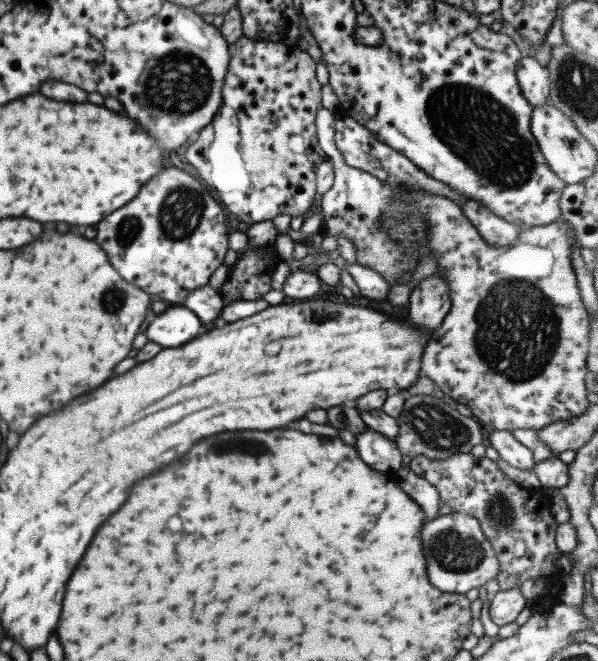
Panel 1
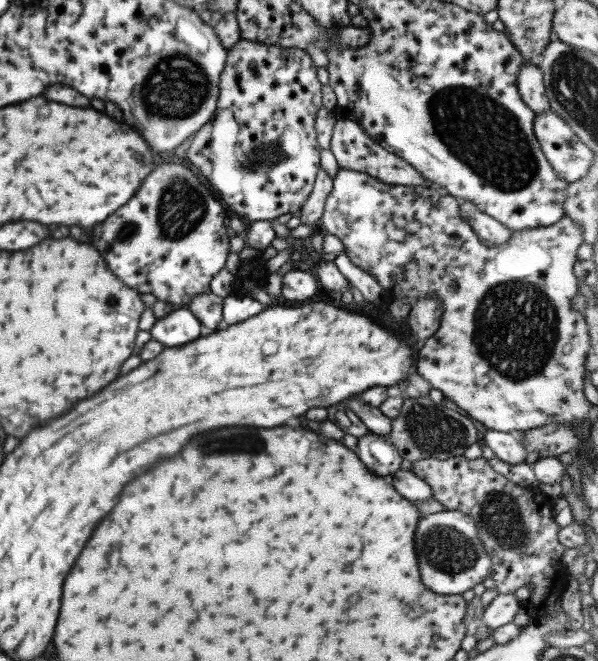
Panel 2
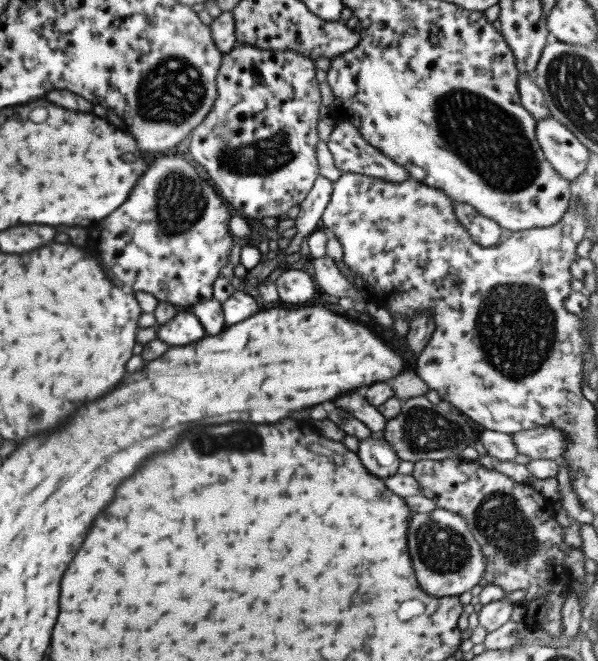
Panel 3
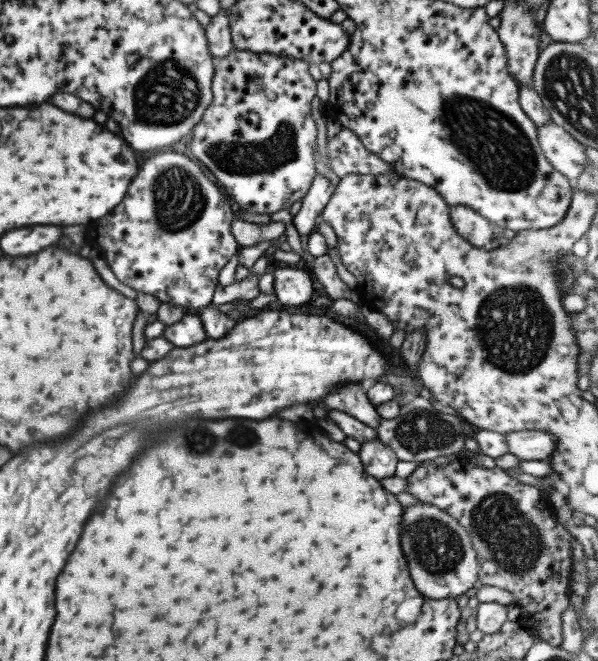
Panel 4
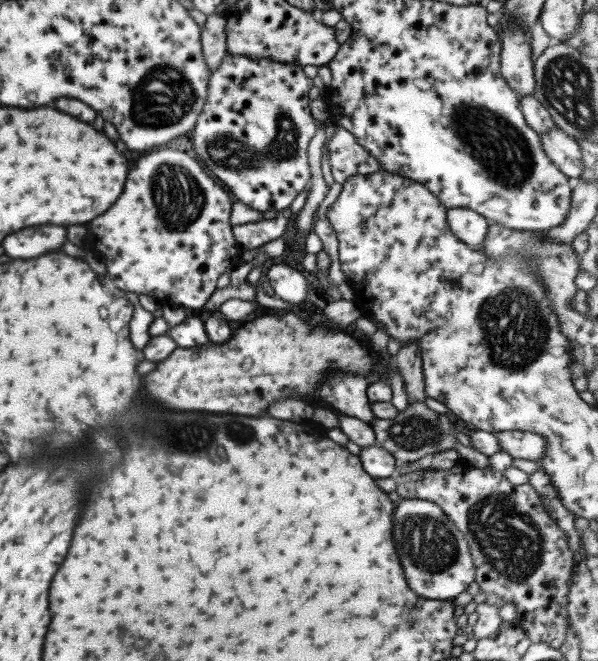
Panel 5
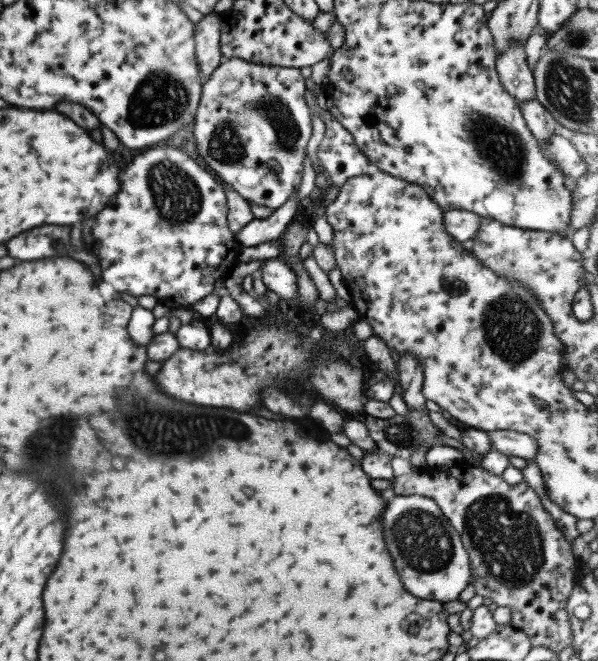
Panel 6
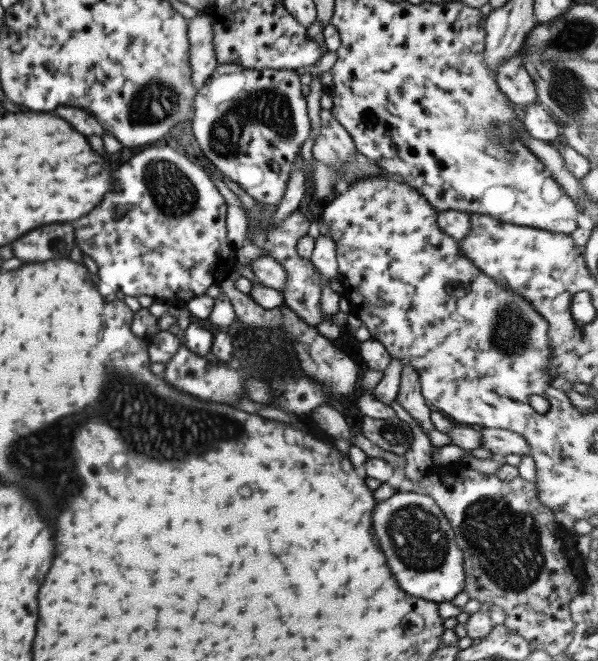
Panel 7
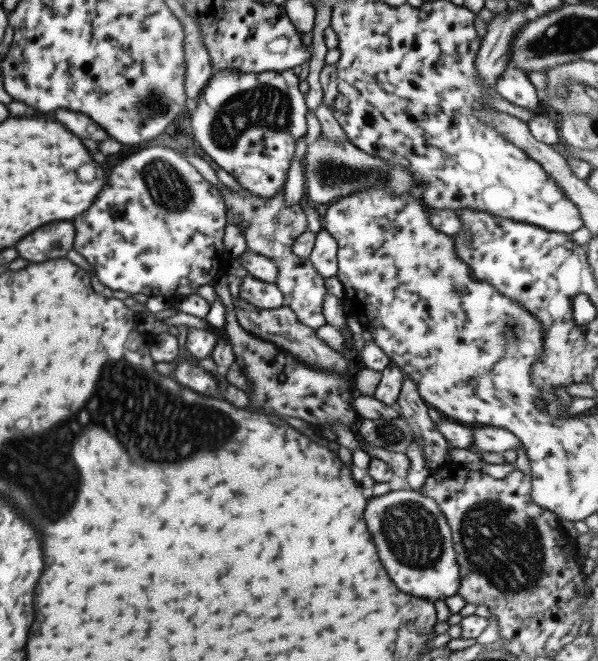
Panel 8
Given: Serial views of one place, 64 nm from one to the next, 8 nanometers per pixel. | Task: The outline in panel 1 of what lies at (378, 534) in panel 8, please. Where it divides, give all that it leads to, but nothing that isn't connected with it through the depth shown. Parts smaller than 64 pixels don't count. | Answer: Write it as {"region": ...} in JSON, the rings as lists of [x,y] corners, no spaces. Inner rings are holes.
{"region":[[[452,512],[426,520],[424,546],[428,558],[428,578],[442,592],[464,594],[472,588],[484,586],[500,574],[496,550],[482,533],[480,521],[468,513]]]}

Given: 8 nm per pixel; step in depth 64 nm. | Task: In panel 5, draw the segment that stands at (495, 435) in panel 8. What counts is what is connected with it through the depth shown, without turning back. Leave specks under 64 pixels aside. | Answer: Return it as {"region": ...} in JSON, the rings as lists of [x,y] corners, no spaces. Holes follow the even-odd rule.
{"region":[[[502,431],[494,433],[502,451],[507,452],[512,458],[522,460],[542,461],[546,452],[546,437],[532,431]]]}

